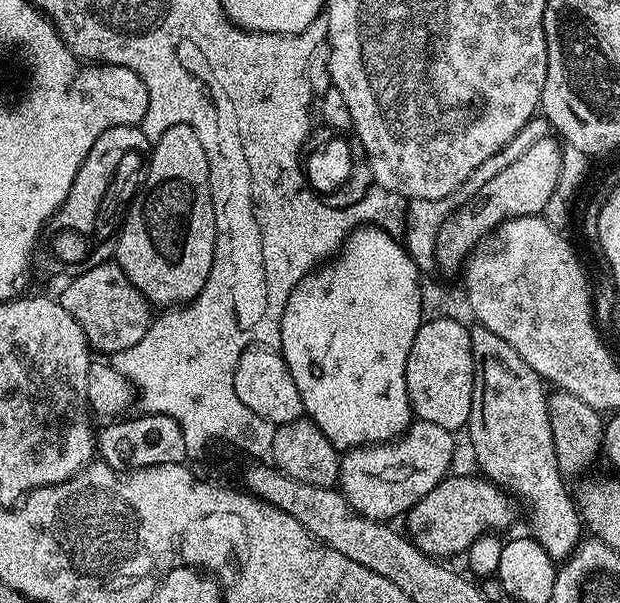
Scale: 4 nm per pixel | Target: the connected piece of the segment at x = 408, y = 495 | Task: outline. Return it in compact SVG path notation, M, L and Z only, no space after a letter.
M413 419L402 438L347 449L340 458L338 490L358 515L381 522L395 521L395 516L403 517L453 471L456 439L434 422Z

